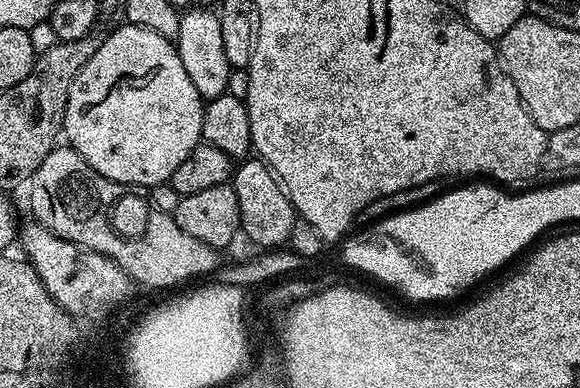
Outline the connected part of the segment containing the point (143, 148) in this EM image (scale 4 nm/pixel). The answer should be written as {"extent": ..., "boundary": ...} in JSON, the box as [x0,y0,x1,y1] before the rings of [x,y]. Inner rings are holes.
{"extent":[62,25,205,189],"boundary":[[[131,25],[123,26],[117,26],[105,34],[98,49],[90,57],[90,61],[86,61],[86,65],[82,65],[78,77],[74,77],[74,85],[70,85],[70,97],[66,101],[62,135],[67,146],[75,149],[102,177],[106,177],[110,181],[126,183],[132,189],[151,189],[159,183],[169,182],[174,169],[178,169],[178,165],[182,165],[182,161],[186,161],[186,157],[190,157],[190,153],[202,142],[205,100],[200,98],[198,89],[194,89],[194,81],[190,81],[190,73],[186,73],[186,65],[182,65],[182,57],[176,51],[176,44],[173,40],[154,33],[154,29]]]}

